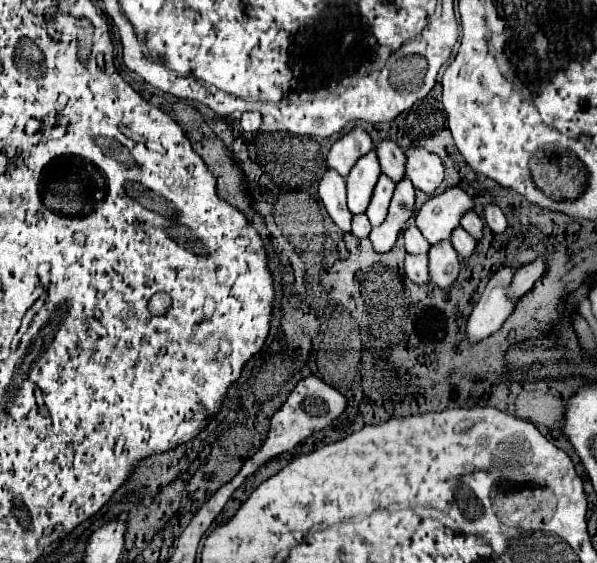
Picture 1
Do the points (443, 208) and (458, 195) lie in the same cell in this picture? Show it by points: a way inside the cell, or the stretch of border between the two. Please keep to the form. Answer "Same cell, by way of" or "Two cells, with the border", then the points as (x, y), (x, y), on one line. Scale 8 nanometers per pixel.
Same cell, by way of (449, 199)

